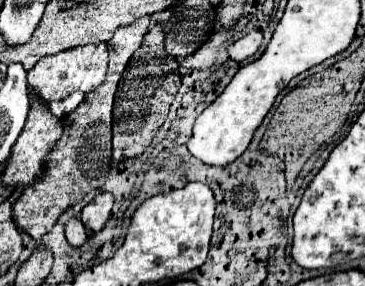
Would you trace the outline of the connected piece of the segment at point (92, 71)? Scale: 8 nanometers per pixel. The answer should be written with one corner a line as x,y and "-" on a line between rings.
88,44
80,48
72,48
66,52
58,52
52,56
44,56
36,62
32,70
28,70
28,88
44,102
54,102
66,98
70,92
92,92
104,80
108,68
108,52
106,44

